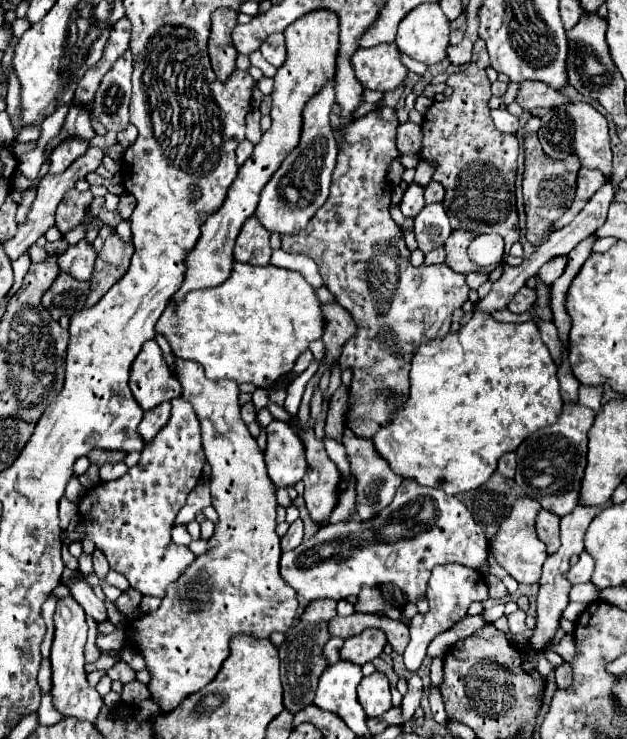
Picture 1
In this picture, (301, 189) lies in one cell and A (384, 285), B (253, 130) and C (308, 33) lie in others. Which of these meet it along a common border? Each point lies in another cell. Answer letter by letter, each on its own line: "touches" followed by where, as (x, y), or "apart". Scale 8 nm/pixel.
A: touches (329, 187)
B: apart
C: touches (293, 146)

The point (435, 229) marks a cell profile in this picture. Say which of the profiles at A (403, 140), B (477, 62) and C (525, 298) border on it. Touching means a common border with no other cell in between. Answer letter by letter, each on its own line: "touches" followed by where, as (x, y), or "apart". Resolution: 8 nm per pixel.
A: apart
B: touches (449, 222)
C: apart

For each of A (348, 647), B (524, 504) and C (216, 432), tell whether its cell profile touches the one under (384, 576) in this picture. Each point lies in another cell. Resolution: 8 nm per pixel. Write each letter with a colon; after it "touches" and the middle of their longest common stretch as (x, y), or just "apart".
A: apart
B: touches (487, 546)
C: touches (283, 580)

